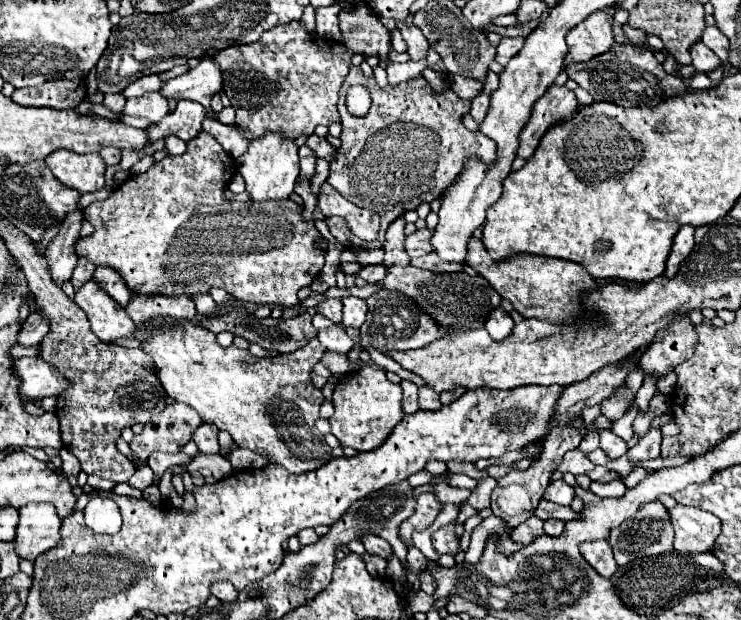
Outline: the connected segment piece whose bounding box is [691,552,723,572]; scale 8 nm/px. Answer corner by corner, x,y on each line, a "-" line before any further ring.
699,552
699,554
693,554
691,556
697,564
701,564
703,568
711,568
711,570
715,570
715,572
723,572
723,564
713,556
713,554
709,554
709,552

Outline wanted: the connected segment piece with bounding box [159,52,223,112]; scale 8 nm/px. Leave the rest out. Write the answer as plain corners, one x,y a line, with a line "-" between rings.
213,52
211,56
207,56
207,58
203,58
203,60
199,62
199,66
193,68
193,70
189,70
187,74
177,76
177,78
171,78
171,80
169,80
169,82
167,82
159,92
161,92
165,98
175,98
175,100
193,100
193,102
199,102
199,104
205,106
205,110
209,112
209,110
211,110
211,104
209,104
211,98
223,90
221,70
219,70
217,64
213,62
213,56
215,56
215,52

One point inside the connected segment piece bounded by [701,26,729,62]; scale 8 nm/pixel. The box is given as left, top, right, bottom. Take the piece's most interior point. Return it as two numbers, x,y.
711,37

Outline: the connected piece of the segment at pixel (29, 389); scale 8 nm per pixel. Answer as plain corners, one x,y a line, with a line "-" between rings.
21,358
13,362
15,374
21,376
21,396
25,400
39,400
45,396
57,396
69,388
69,380
41,358

